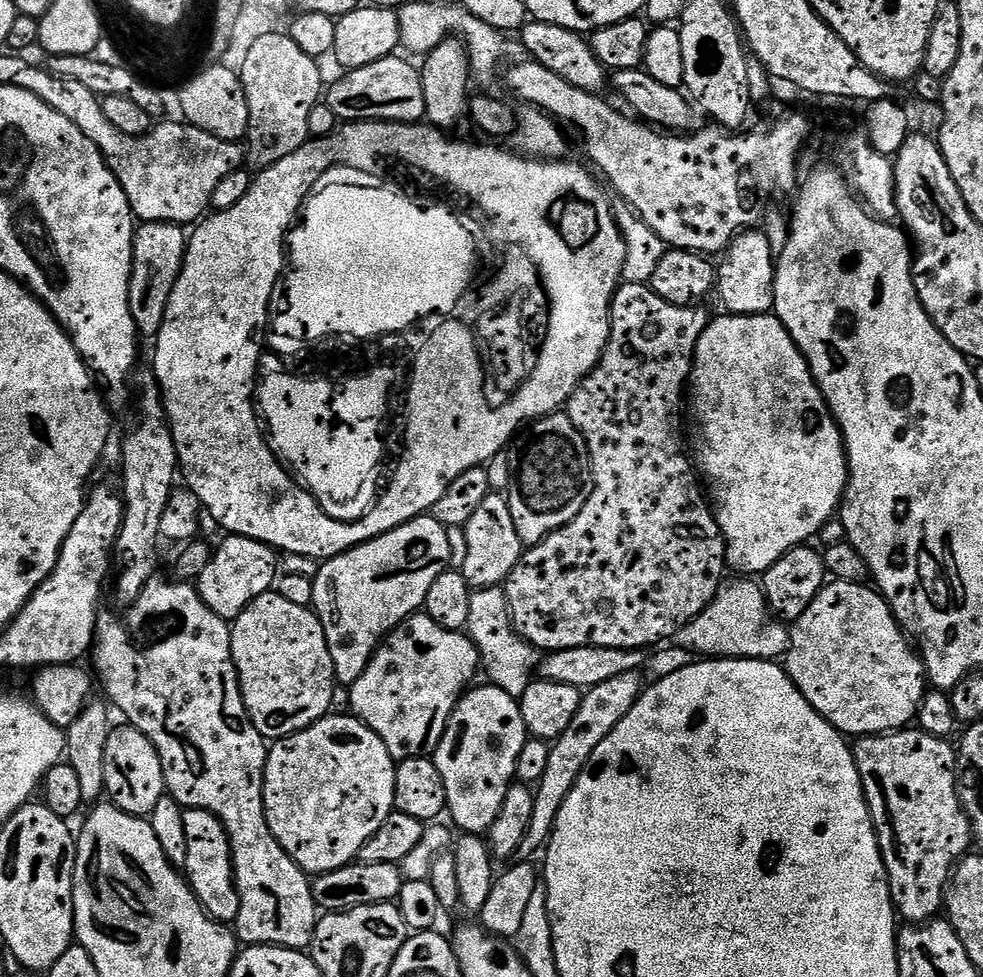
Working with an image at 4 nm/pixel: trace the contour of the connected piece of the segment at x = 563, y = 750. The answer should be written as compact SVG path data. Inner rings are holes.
M639 671L618 674L618 678L610 678L606 682L598 682L598 686L587 689L580 697L578 714L574 714L574 722L566 726L566 730L560 737L550 744L550 758L546 762L546 770L542 773L539 784L534 788L534 814L530 818L530 826L518 842L518 850L515 859L520 862L528 862L533 859L532 855L548 843L552 837L552 827L556 824L558 810L562 810L562 802L574 790L574 782L582 774L586 762L590 762L590 754L602 746L602 742L630 714L630 710L640 700L640 694L646 687L646 680Z

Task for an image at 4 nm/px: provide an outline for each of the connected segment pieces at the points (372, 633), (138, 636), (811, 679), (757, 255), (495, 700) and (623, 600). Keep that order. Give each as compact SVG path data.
M425 514L319 565L319 572L312 582L312 608L322 622L326 642L330 646L337 685L350 686L358 682L358 678L362 678L366 666L372 661L372 655L384 643L388 633L423 609L426 594L430 594L430 586L434 586L434 581L442 573L449 571L451 562L448 529L439 524L431 514Z
M171 579L153 580L144 587L144 592L131 608L127 609L120 617L111 616L110 613L101 611L96 617L96 635L94 637L94 651L90 660L96 663L95 675L98 677L98 684L104 687L104 692L109 696L107 699L125 716L127 723L136 728L146 738L152 740L152 745L158 750L162 770L164 771L164 787L167 795L173 796L180 803L181 808L201 808L210 814L214 814L224 824L228 831L228 841L232 844L232 871L236 881L236 892L240 895L240 909L234 921L234 932L239 943L244 946L259 946L271 944L274 948L295 948L304 950L312 943L312 935L316 933L316 922L318 919L318 909L312 897L312 886L309 877L304 869L298 867L290 857L284 853L283 846L274 838L270 826L266 822L264 813L264 767L268 761L269 745L264 736L252 724L252 719L248 717L248 711L244 705L244 699L240 693L240 679L236 673L236 667L232 661L232 630L229 621L224 620L206 602L202 602L199 591L191 583L173 582Z
M832 580L825 583L824 589L810 602L807 610L800 615L790 628L791 636L789 638L789 648L786 655L786 671L788 677L798 686L798 690L810 702L810 706L822 717L828 724L833 724L839 732L848 738L859 738L861 736L883 736L889 732L899 732L907 729L908 724L917 719L920 704L924 701L926 691L926 673L924 671L924 661L920 659L920 653L910 643L900 623L894 618L890 606L885 602L883 596L875 587L868 584L851 584L841 580Z
M744 230L728 245L718 264L715 291L734 316L762 316L774 309L776 262L763 231Z
M473 687L461 696L434 753L442 786L446 786L446 812L452 815L451 823L460 827L461 833L479 837L494 826L502 802L506 802L506 794L517 779L518 758L530 739L519 699L500 688L485 687Z
M621 283L620 287L616 290L616 296L612 299L612 337L608 339L608 349L604 352L603 358L600 359L598 365L591 374L584 379L582 383L574 390L574 394L568 400L566 411L568 417L574 422L574 426L582 434L582 438L586 442L586 446L590 450L590 458L592 459L592 493L586 502L586 506L582 506L582 510L576 515L573 520L566 526L562 526L554 534L546 537L542 543L529 547L523 553L520 561L514 566L512 573L509 574L508 579L502 584L502 589L505 594L505 600L508 603L508 610L511 616L512 627L515 632L533 648L539 650L541 653L547 654L550 652L557 652L558 650L574 650L582 646L602 646L603 648L638 648L641 650L648 650L651 644L653 646L663 645L665 642L671 641L676 632L682 630L687 626L696 616L703 613L703 610L716 596L716 592L720 588L720 583L726 576L726 549L724 547L724 535L720 533L720 527L716 521L716 513L710 507L709 501L706 499L705 489L702 487L701 481L698 479L697 469L694 467L693 461L684 453L684 420L680 417L680 407L685 407L686 404L686 385L689 383L692 375L692 359L696 356L696 347L702 338L702 334L708 329L710 323L710 316L703 312L703 307L689 306L683 308L682 306L674 306L670 302L666 302L662 298L658 298L658 294L652 292L648 284L626 284Z

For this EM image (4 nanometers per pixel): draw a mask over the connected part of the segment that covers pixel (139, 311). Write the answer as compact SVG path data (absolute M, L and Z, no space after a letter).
M141 223L135 229L132 237L132 277L130 278L130 314L136 323L136 331L141 337L148 336L148 338L155 338L162 330L162 322L166 318L166 308L170 302L170 296L174 290L174 284L178 282L180 271L184 269L184 255L186 253L186 245L188 243L189 233L185 231L179 224L145 224Z

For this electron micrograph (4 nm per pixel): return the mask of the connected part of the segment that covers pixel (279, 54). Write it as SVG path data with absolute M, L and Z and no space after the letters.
M278 33L263 35L261 39L253 47L251 47L250 55L247 57L247 63L242 67L240 73L240 81L246 90L246 100L250 106L250 126L248 127L248 134L246 137L246 160L253 169L263 170L274 166L274 162L282 162L282 158L286 158L286 154L294 154L294 150L298 150L302 145L310 139L310 112L314 110L314 106L321 103L322 93L326 88L326 81L324 76L320 73L317 57L306 54L306 50L302 50L302 46L298 46L298 42L294 42L294 38L288 33Z

